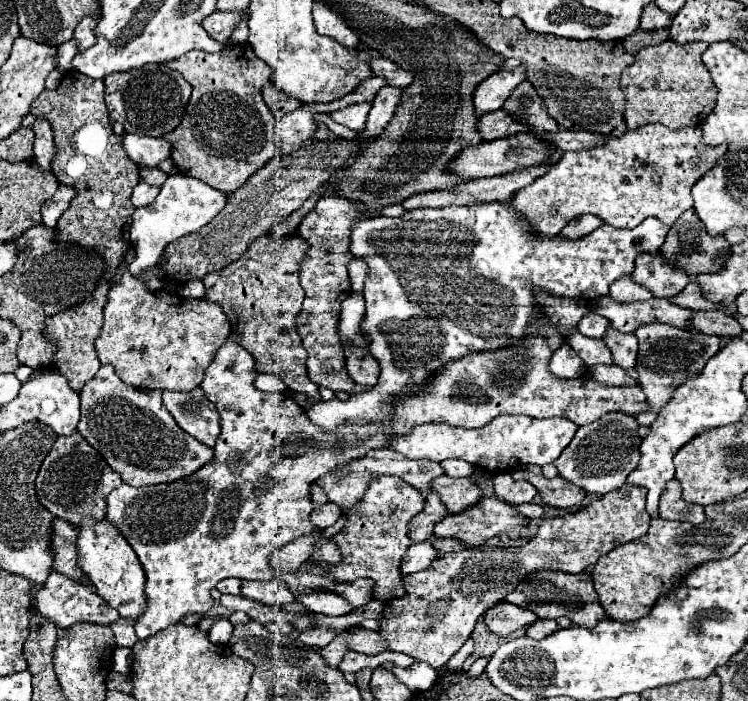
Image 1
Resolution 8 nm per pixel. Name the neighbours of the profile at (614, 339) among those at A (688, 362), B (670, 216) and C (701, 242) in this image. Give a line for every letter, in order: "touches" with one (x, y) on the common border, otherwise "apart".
A: touches (638, 348)
B: apart
C: apart

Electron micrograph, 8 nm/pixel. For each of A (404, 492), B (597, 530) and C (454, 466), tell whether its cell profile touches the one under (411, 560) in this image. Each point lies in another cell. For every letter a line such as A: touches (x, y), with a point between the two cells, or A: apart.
A: touches (401, 558)
B: touches (420, 569)
C: apart

